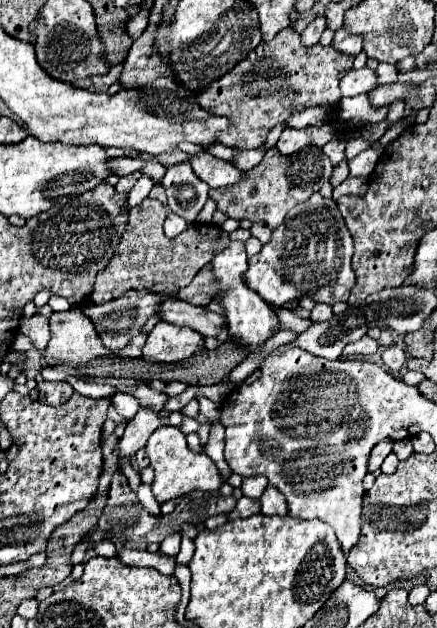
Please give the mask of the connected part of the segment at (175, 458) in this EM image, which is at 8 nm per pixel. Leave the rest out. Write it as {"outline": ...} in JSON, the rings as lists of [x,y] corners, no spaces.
{"outline":[[[160,426],[152,432],[146,442],[146,454],[150,458],[150,468],[156,472],[152,492],[158,502],[166,502],[176,496],[190,494],[192,490],[214,492],[224,484],[222,474],[218,472],[216,464],[204,452],[192,452],[186,446],[184,434],[176,426]]]}

